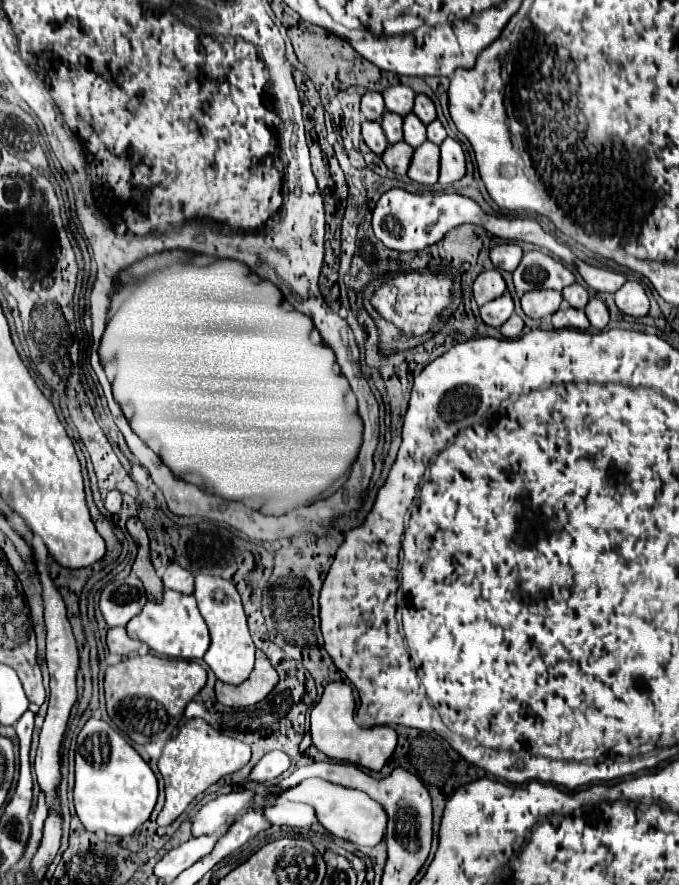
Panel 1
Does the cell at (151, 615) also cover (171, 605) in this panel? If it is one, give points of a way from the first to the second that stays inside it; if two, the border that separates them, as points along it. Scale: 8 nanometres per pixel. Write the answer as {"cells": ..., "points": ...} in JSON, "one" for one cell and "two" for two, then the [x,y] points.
{"cells":"one","points":[[163,616]]}

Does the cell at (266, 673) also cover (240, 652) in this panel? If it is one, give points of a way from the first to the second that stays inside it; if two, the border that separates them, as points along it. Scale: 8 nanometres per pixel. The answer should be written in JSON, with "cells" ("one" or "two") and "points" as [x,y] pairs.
{"cells":"two","points":[[218,680],[221,680],[226,684],[233,685],[238,685],[242,682],[245,682],[250,677],[250,674],[254,669],[255,655],[257,650]]}

